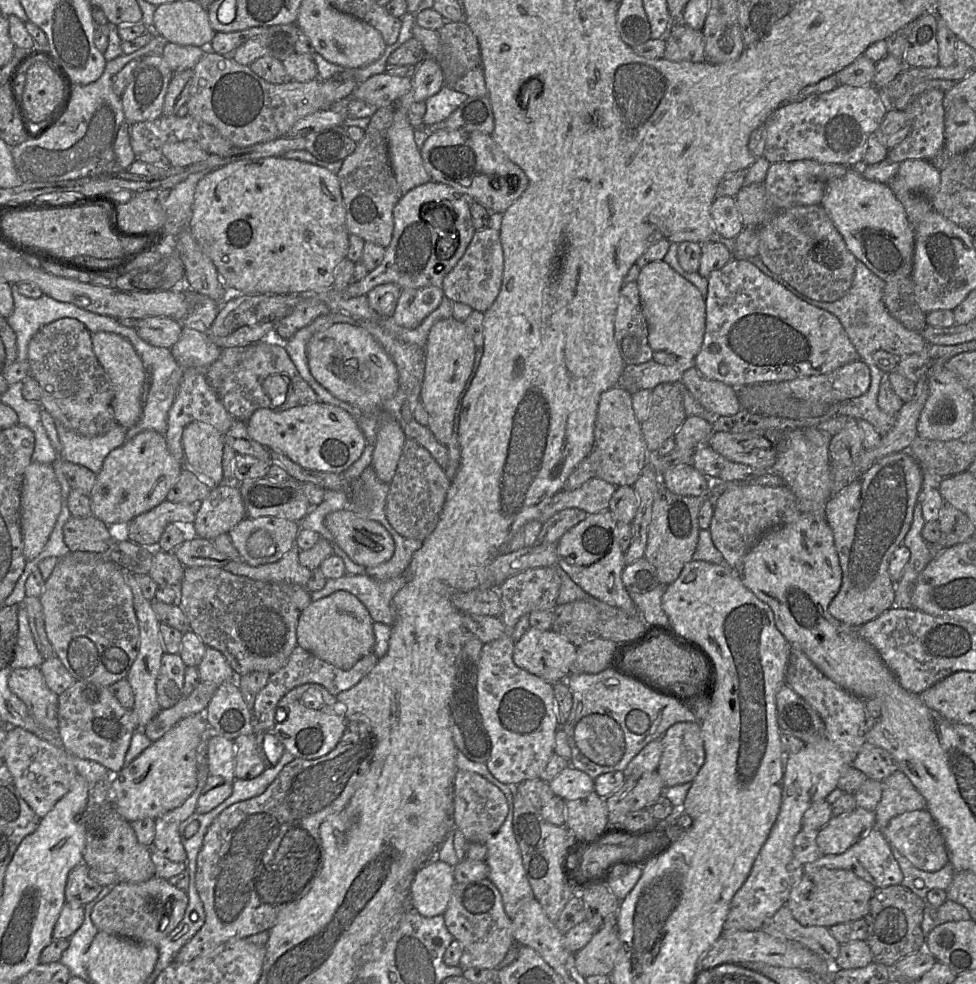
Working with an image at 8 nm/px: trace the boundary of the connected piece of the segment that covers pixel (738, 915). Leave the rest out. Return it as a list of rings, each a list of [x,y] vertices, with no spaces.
[[[792,646],[785,676],[786,683],[801,696],[821,717],[825,725],[824,737],[815,743],[805,744],[797,753],[786,755],[784,776],[782,781],[782,802],[777,819],[770,834],[762,846],[752,870],[746,881],[734,895],[724,929],[754,931],[761,929],[764,923],[772,920],[773,915],[786,905],[791,890],[804,874],[804,865],[793,854],[795,836],[802,830],[804,813],[816,802],[825,800],[837,788],[841,773],[859,753],[866,743],[866,735],[881,714],[881,701],[878,698],[865,699],[859,697],[826,677],[799,648]]]

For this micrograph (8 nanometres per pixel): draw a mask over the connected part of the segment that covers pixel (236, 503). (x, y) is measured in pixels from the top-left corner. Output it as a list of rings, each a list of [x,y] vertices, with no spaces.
[[[220,484],[199,503],[199,510],[189,533],[212,541],[223,533],[229,533],[246,517],[239,486]]]

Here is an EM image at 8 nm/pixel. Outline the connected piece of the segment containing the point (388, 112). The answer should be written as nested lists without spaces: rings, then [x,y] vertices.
[[[395,104],[374,110],[364,129],[363,138],[355,150],[343,159],[337,173],[343,204],[345,207],[346,228],[349,234],[386,248],[393,232],[393,208],[402,197],[390,164],[387,132],[394,116]]]

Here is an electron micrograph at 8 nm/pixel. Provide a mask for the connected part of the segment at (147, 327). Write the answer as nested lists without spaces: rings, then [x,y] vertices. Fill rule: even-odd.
[[[152,316],[140,319],[135,328],[137,334],[147,343],[163,348],[171,348],[179,339],[183,324],[167,316]]]

